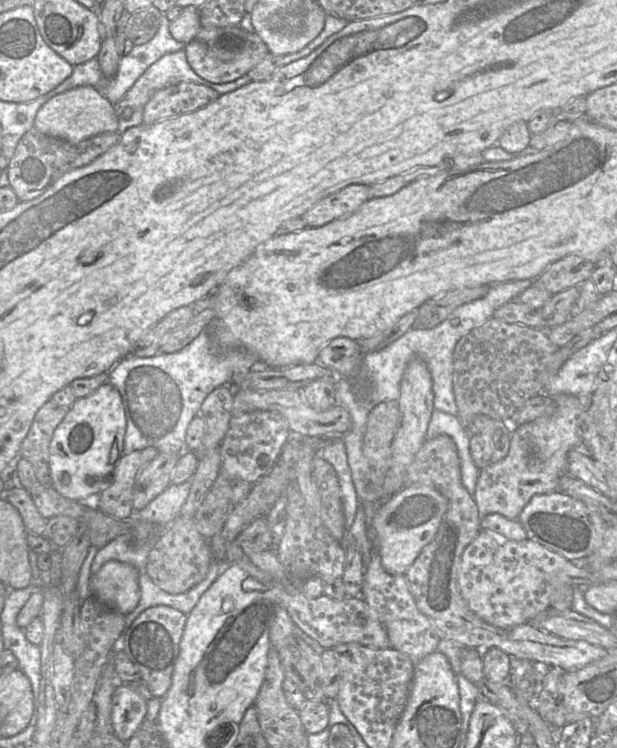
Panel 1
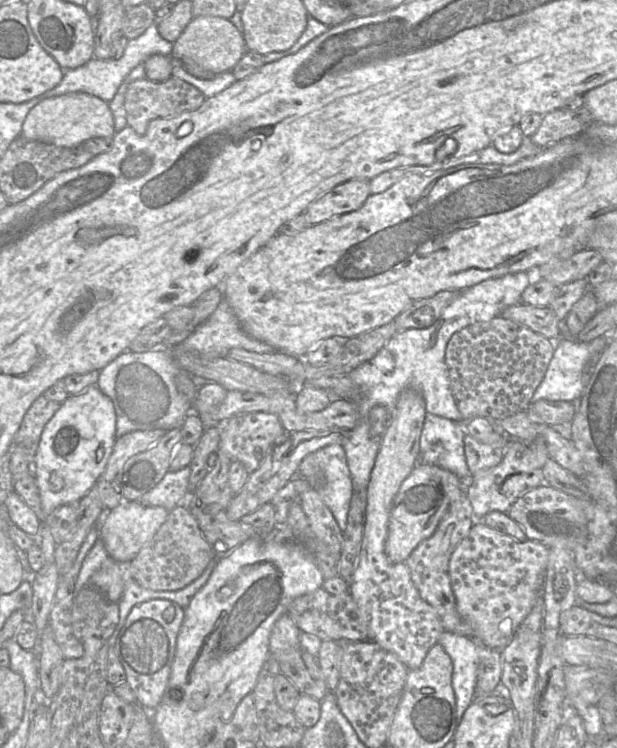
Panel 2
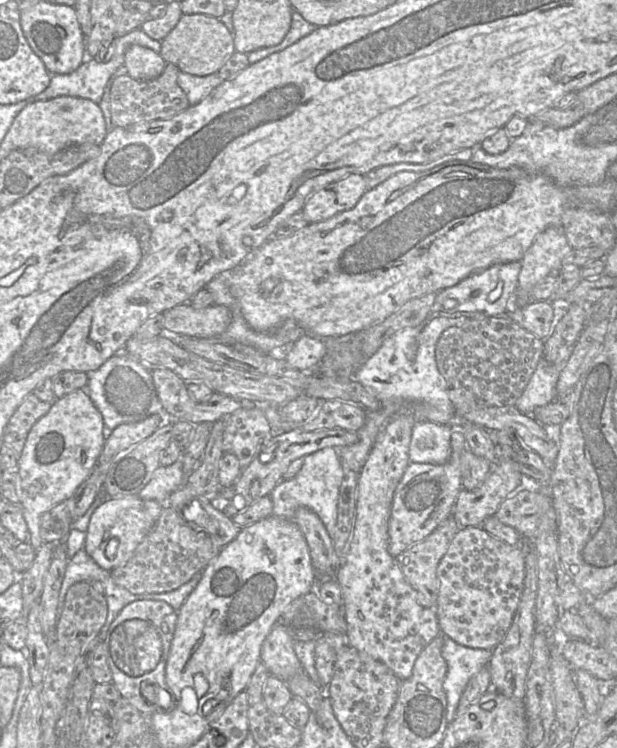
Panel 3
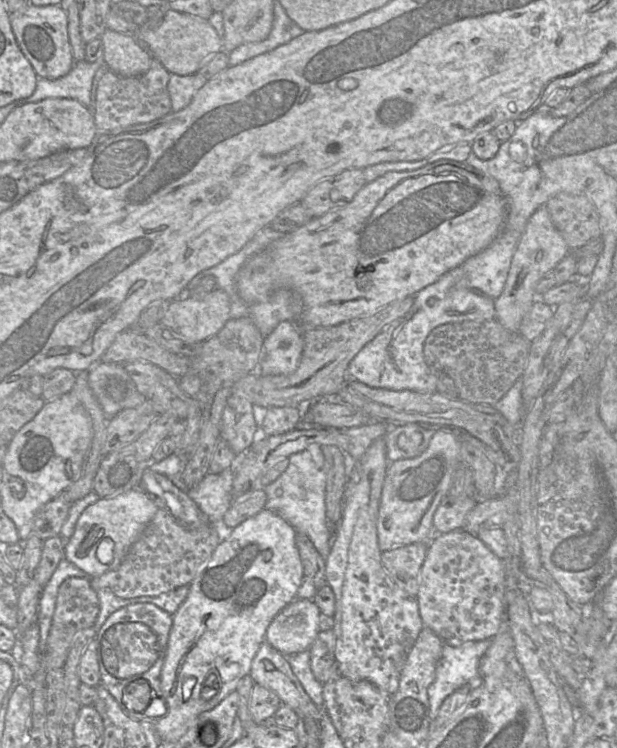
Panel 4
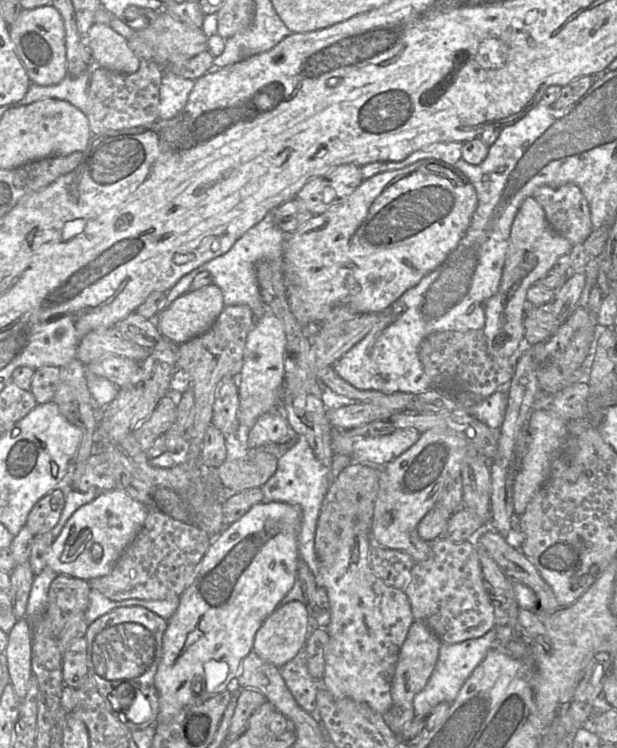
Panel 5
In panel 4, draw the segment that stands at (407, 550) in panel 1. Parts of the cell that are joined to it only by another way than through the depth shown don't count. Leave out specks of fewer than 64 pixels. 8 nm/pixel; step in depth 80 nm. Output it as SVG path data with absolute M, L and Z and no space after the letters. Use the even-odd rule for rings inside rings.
M435 430L427 448L418 456L397 460L387 468L380 499L377 536L382 551L415 543L430 544L437 535L433 515L447 497L457 470L463 465L462 437L454 430Z

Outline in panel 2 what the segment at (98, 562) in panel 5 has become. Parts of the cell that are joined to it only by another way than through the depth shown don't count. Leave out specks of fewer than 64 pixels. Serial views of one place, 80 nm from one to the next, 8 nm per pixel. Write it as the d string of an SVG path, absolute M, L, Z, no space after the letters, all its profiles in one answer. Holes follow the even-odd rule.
M125 501L106 512L97 525L101 540L110 555L117 563L130 562L138 552L153 538L166 521L168 511L160 506L145 507L139 501Z

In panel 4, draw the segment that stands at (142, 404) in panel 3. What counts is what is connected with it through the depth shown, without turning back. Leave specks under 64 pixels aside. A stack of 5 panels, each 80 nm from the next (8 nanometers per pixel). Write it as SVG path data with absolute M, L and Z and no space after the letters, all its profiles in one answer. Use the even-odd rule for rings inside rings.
M99 362L88 371L88 384L107 418L146 401L123 363Z

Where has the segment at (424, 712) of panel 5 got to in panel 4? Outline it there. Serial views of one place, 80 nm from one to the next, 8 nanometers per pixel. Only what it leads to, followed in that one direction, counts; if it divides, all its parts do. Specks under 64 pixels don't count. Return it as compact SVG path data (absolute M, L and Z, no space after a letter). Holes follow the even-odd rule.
M493 638L461 645L443 645L434 682L428 688L431 719L435 718L444 700L478 679L481 659L492 642Z

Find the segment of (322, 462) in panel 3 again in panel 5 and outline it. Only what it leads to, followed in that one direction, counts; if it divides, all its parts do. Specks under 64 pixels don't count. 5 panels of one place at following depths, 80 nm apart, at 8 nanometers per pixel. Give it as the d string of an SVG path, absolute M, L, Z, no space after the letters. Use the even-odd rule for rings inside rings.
M298 435L295 444L278 458L278 467L274 475L261 487L264 495L262 502L285 502L301 508L301 522L297 533L298 553L315 576L318 576L320 567L314 547L315 533L329 481L330 473L327 467L318 460L309 443Z

